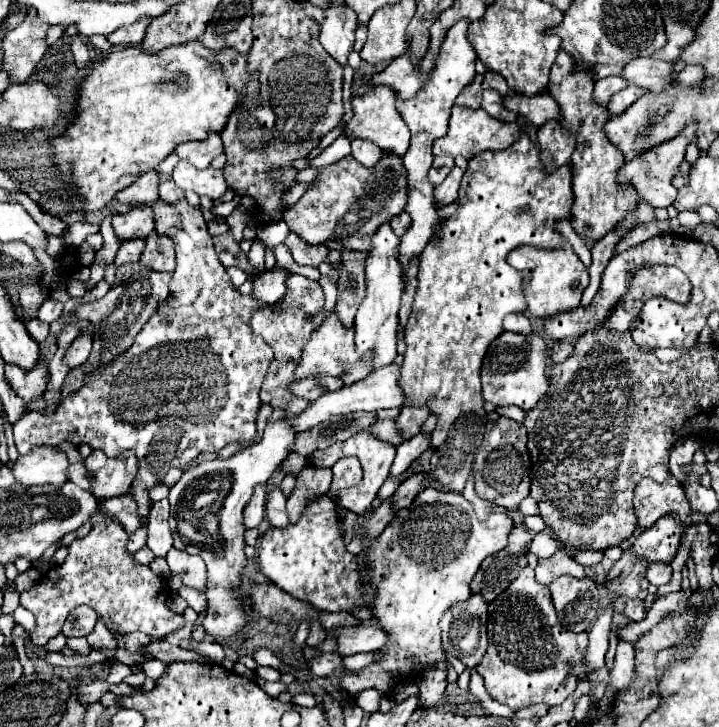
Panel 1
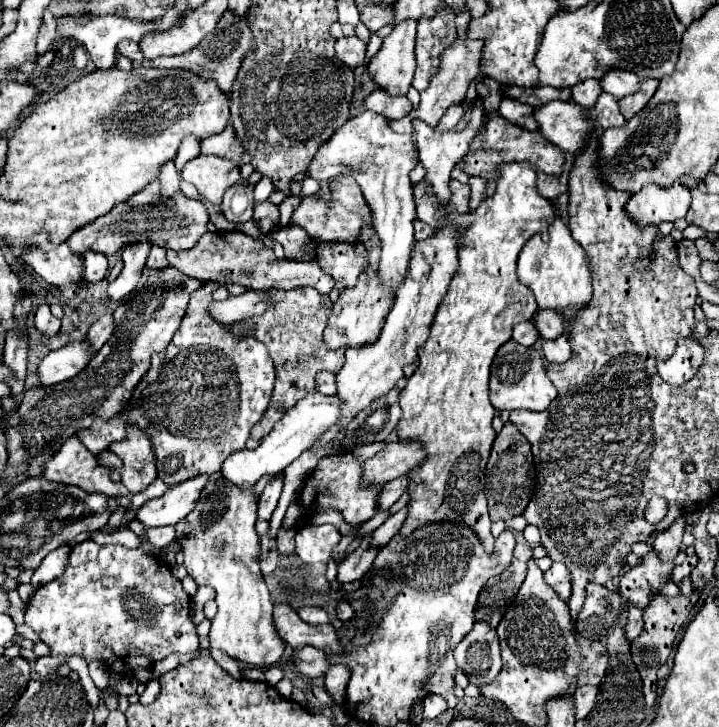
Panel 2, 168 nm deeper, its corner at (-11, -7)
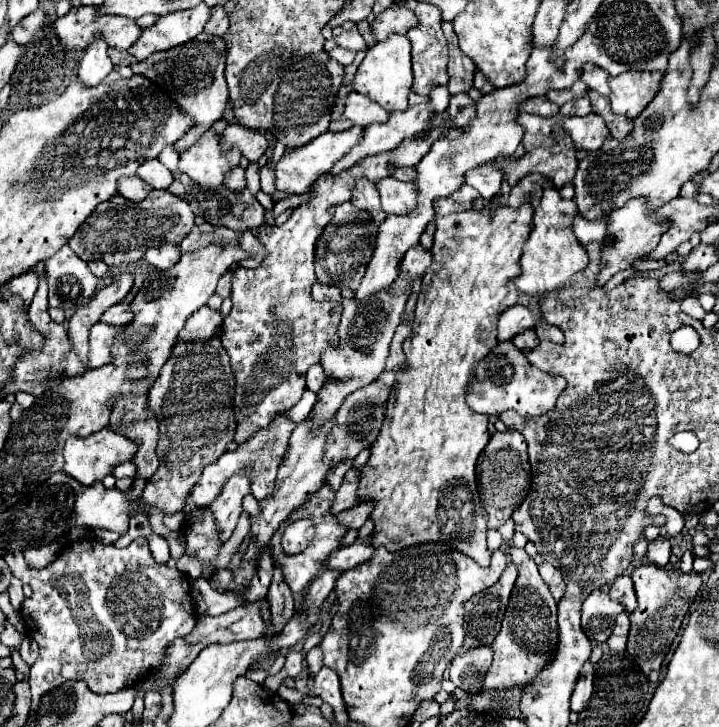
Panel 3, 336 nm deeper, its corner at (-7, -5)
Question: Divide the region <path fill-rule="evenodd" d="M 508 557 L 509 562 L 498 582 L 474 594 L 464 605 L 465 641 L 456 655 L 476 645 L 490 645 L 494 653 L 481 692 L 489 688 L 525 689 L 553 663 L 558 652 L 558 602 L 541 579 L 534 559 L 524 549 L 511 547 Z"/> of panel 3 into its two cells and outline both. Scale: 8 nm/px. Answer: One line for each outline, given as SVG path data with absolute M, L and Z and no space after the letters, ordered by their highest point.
M514 548L508 552L509 562L518 568L518 578L502 620L499 633L490 648L494 657L481 685L481 692L489 688L523 688L534 683L539 673L553 663L559 647L558 602L553 599L549 587L538 572L534 559L524 549Z
M508 562L498 582L487 590L474 594L464 605L465 641L456 655L476 645L491 645L499 633L513 586L518 578L518 568Z

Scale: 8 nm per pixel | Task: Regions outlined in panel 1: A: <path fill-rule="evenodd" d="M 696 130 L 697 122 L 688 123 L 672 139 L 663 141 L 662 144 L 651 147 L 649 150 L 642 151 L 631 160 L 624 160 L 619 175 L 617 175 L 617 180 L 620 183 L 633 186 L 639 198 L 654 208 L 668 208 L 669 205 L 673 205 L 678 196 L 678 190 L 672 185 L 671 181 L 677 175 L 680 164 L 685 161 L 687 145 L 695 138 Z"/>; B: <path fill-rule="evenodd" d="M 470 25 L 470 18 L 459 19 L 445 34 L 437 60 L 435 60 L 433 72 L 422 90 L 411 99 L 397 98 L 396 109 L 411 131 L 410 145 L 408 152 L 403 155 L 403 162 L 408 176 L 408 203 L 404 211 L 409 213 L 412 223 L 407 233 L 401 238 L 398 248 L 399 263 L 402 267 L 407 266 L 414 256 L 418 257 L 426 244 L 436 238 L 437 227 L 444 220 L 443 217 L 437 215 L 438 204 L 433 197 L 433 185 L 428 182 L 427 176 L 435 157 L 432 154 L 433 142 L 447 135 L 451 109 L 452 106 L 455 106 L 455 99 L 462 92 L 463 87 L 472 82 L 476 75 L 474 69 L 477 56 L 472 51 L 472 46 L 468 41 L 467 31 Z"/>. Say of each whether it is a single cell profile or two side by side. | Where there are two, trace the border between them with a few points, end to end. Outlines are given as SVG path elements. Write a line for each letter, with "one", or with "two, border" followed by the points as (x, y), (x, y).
A: one
B: one

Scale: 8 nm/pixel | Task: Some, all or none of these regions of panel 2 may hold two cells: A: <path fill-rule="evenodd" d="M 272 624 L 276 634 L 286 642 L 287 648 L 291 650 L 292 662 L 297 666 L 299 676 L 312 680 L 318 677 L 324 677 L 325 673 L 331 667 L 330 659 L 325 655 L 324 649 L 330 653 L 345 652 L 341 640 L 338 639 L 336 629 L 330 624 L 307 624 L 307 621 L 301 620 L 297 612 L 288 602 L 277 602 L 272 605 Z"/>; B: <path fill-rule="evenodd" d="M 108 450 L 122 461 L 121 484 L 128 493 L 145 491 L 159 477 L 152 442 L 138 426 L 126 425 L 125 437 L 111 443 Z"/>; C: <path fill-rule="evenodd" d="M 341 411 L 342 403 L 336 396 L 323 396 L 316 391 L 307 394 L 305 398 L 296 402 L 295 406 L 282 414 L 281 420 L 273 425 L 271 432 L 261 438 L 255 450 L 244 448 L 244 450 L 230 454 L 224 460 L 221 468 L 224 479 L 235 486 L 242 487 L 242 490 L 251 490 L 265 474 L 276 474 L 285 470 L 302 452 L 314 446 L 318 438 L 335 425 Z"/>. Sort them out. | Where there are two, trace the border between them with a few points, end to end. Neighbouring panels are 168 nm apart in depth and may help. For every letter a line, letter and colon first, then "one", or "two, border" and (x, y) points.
A: two, border (323, 650), (306, 644), (292, 651)
B: one
C: one

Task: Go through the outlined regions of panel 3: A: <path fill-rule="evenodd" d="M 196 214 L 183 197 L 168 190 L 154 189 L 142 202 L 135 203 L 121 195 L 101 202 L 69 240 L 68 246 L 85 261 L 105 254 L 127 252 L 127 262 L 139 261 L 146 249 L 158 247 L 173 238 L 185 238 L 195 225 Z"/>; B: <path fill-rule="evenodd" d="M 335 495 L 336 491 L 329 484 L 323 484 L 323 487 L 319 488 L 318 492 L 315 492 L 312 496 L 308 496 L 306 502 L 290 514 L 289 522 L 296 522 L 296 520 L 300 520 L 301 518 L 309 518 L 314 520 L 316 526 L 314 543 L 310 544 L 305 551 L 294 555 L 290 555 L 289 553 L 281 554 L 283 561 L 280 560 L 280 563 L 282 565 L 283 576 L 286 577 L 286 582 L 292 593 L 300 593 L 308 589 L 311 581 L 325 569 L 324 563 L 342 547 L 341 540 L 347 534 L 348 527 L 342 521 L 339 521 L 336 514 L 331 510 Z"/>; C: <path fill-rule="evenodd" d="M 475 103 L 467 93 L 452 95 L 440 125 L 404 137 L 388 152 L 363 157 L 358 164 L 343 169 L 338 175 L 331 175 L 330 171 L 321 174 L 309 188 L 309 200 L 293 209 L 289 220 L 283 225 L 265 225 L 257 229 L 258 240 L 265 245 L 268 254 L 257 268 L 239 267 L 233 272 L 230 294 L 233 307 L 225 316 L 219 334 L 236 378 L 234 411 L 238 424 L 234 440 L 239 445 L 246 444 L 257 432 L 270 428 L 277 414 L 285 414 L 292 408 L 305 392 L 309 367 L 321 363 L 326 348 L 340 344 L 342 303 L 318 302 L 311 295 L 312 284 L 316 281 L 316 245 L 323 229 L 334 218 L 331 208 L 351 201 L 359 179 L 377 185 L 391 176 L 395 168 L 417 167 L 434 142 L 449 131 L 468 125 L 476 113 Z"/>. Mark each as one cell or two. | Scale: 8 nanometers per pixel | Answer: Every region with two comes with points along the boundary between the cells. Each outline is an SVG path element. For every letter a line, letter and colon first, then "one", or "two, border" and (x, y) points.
A: one
B: one
C: one

